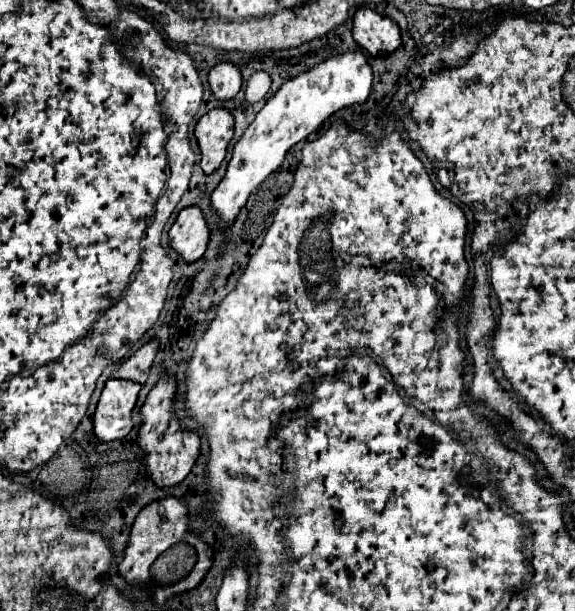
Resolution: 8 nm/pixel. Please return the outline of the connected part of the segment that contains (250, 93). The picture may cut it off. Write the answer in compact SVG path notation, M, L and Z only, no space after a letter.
M253 72L249 82L247 82L247 88L245 88L245 98L249 104L255 104L259 100L263 100L267 94L269 94L269 88L271 88L271 76L267 72Z

